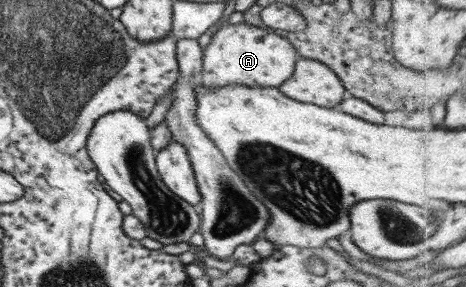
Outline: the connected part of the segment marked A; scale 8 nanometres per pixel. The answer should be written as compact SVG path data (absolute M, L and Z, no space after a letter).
M241 22L224 24L203 51L202 85L217 88L228 84L279 88L294 73L299 53L280 33Z

